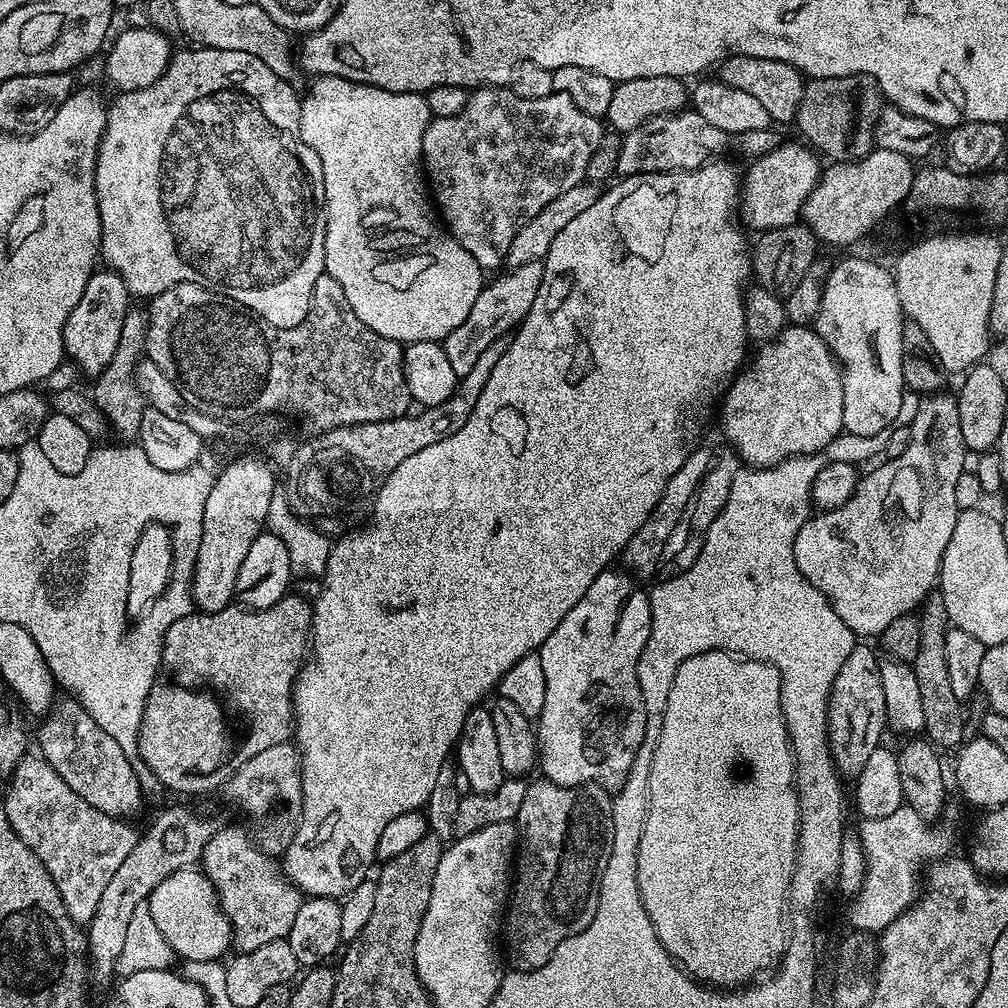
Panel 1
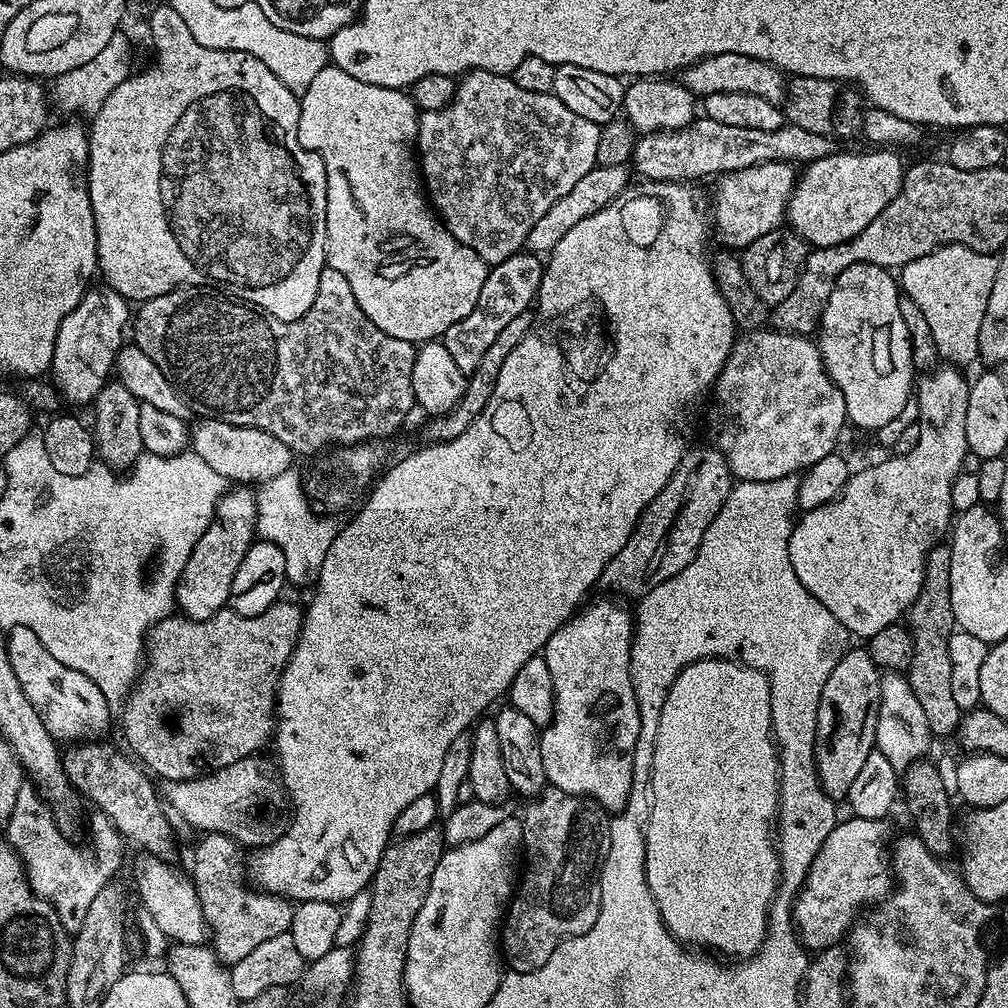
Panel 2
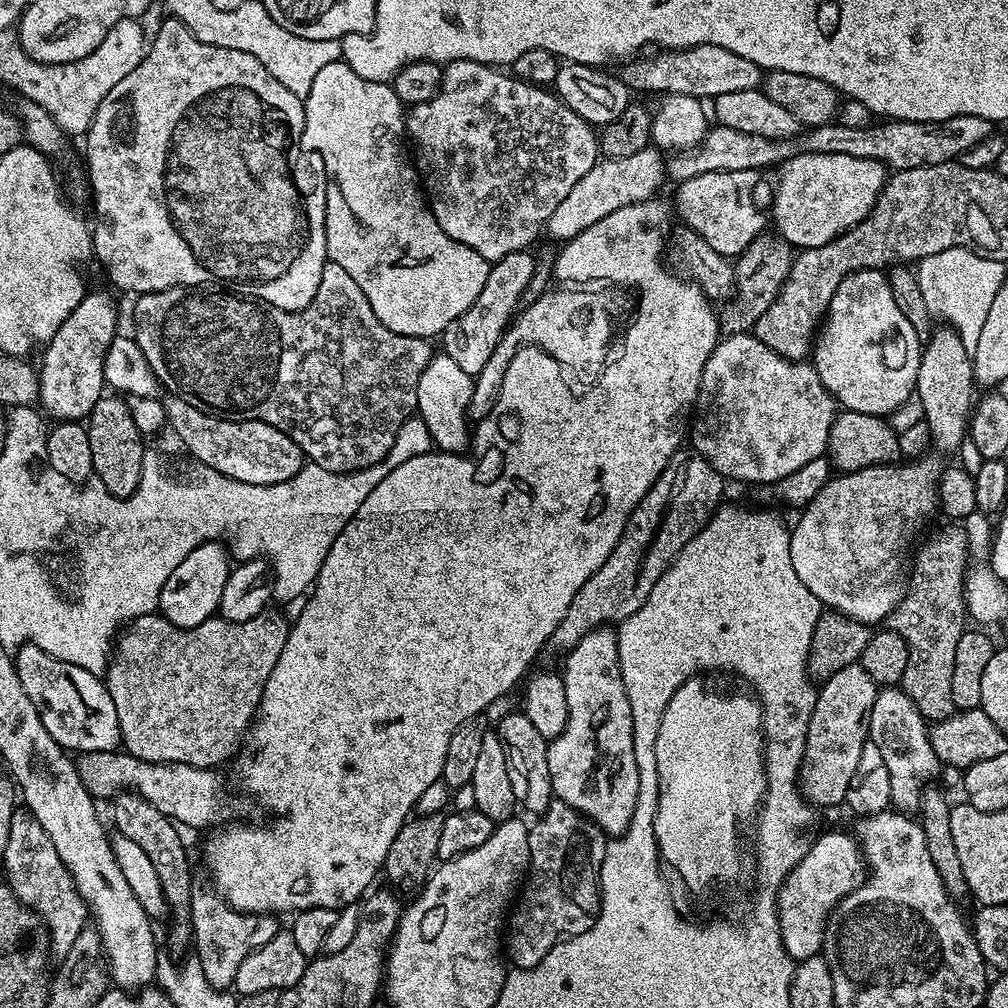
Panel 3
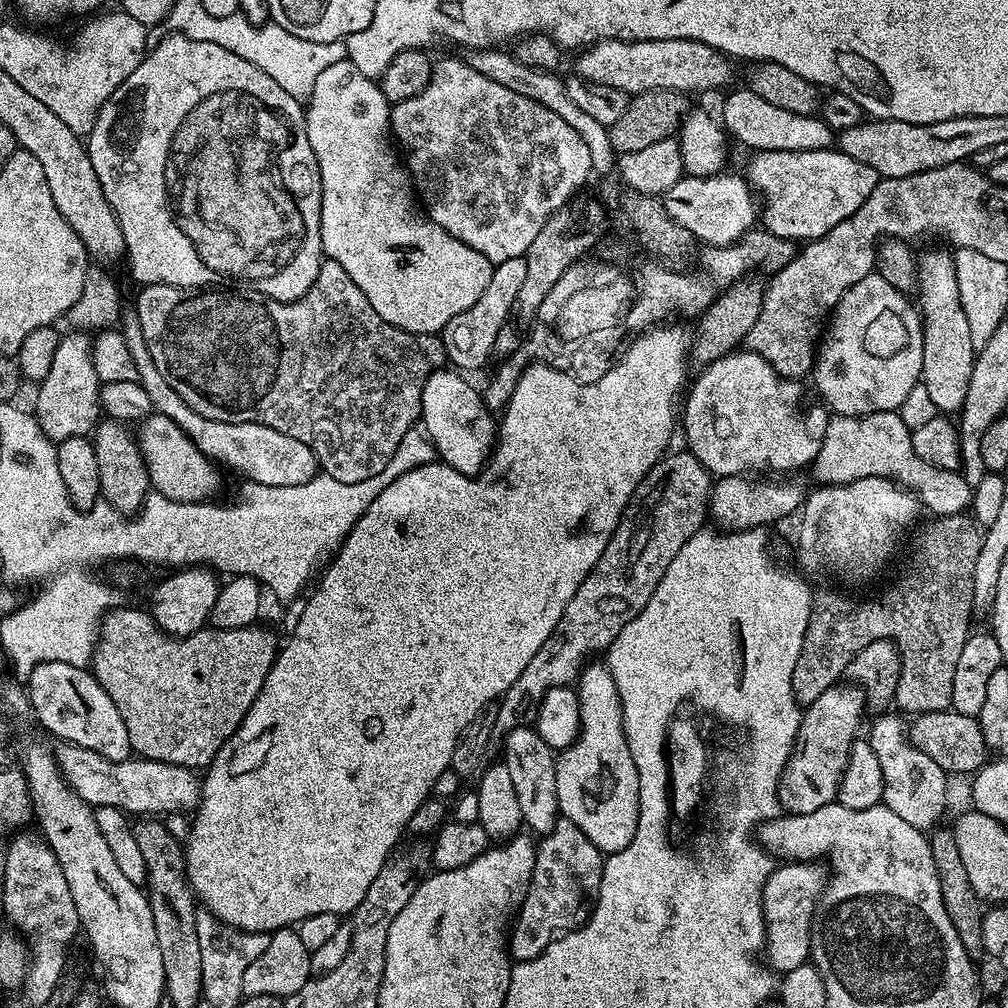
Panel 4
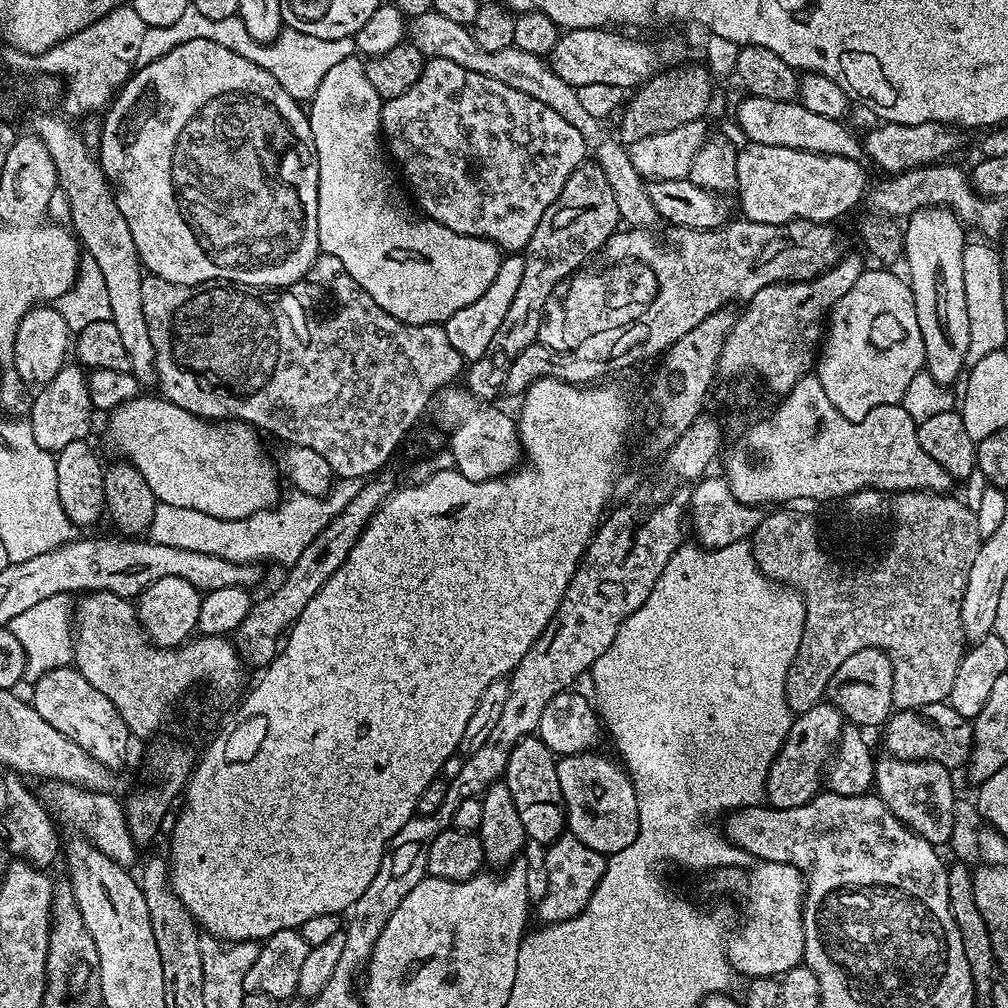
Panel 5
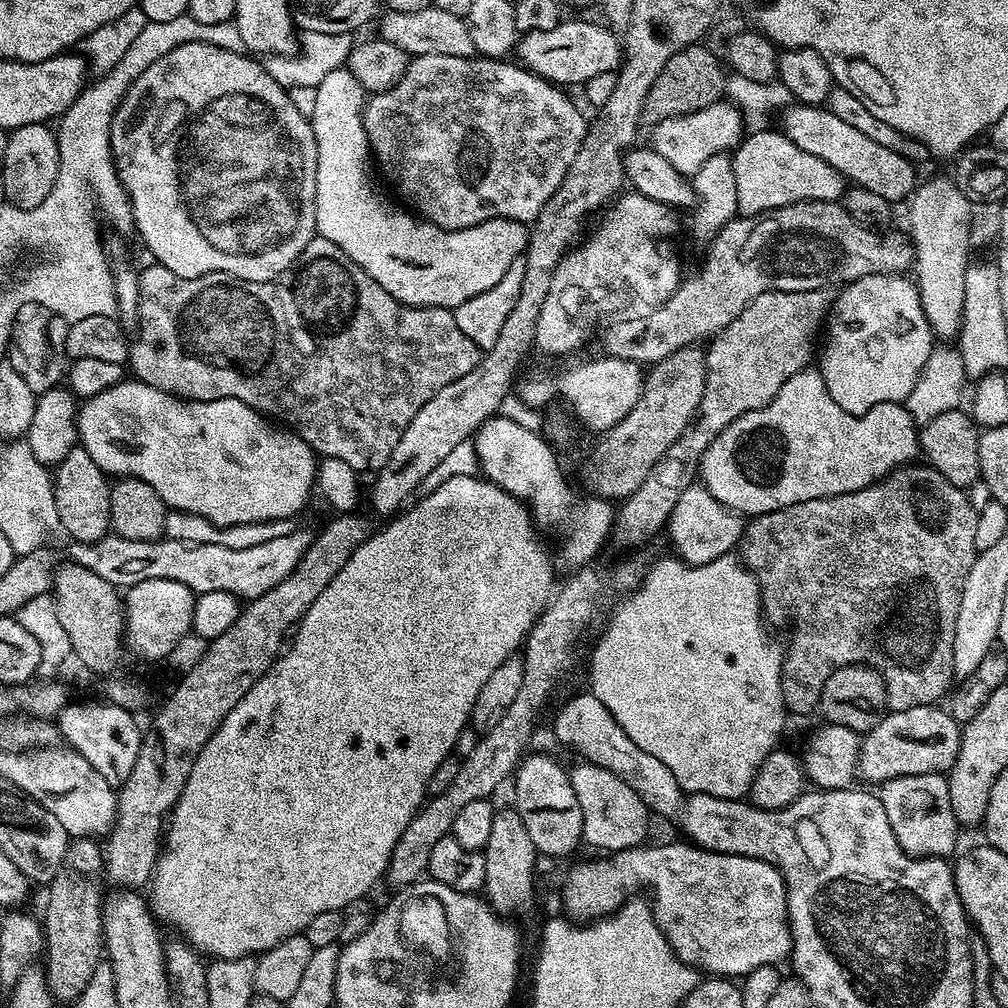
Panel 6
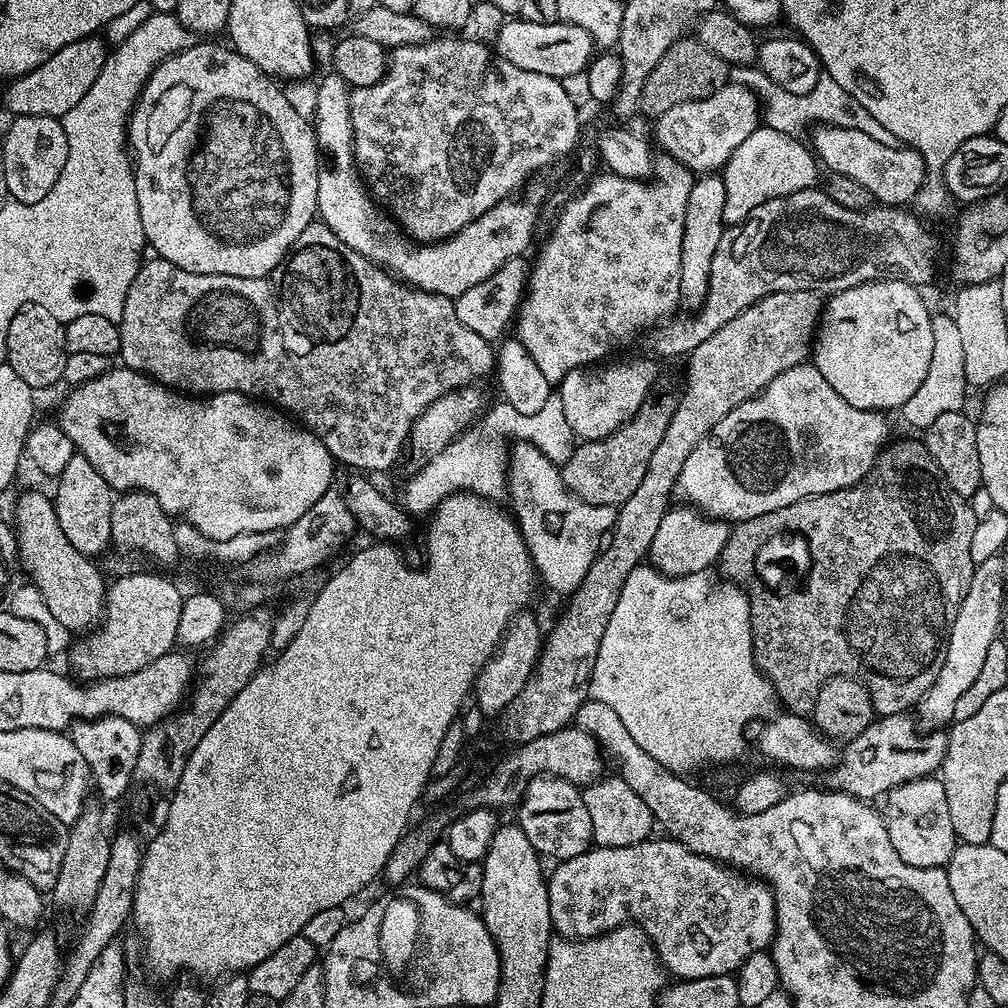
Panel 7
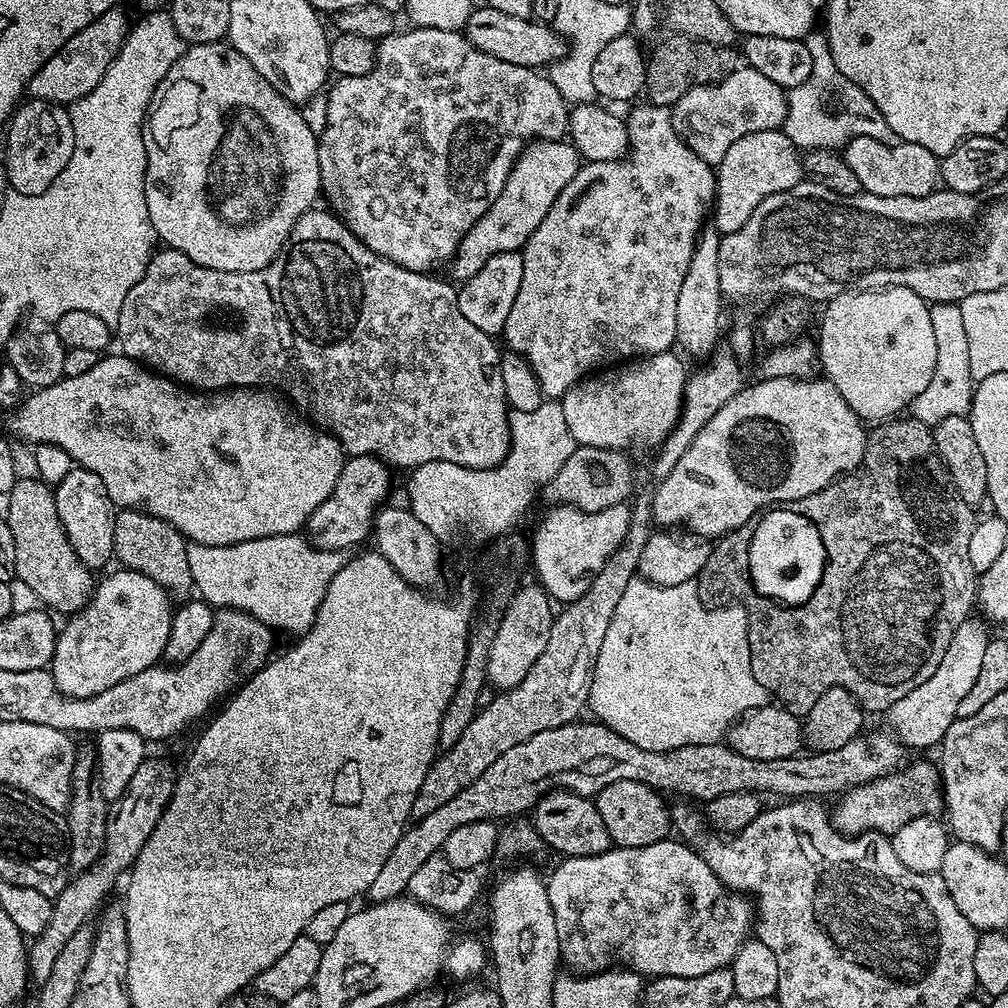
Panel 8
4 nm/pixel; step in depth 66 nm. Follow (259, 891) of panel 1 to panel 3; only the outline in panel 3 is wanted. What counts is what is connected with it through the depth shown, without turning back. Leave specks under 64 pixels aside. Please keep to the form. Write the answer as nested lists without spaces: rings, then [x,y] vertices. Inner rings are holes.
[[[193,887],[188,914],[192,926],[194,956],[200,960],[202,971],[210,984],[228,990],[235,985],[238,966],[250,958],[254,950],[266,946],[274,934],[282,930],[275,915],[266,912],[239,912],[234,910],[216,891],[215,887]]]

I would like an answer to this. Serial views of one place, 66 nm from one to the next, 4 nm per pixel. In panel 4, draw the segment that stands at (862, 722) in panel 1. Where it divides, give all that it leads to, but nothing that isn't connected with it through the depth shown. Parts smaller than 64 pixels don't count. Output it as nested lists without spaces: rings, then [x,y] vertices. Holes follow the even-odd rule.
[[[851,682],[830,685],[826,694],[818,694],[818,698],[803,709],[796,745],[780,776],[780,806],[785,813],[814,814],[814,810],[822,810],[822,806],[839,797],[852,744],[861,735],[860,719],[864,712],[866,701],[860,689]]]

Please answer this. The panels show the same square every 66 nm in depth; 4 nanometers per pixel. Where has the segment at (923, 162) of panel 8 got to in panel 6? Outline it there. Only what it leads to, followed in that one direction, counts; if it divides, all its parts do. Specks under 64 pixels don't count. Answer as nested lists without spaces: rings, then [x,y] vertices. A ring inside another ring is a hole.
[[[798,102],[785,107],[783,112],[780,125],[782,134],[800,150],[805,150],[834,167],[849,183],[871,190],[891,204],[898,203],[898,200],[905,201],[915,191],[918,177],[914,174],[915,165],[907,155],[874,142],[862,130],[847,125],[842,118],[819,105]]]

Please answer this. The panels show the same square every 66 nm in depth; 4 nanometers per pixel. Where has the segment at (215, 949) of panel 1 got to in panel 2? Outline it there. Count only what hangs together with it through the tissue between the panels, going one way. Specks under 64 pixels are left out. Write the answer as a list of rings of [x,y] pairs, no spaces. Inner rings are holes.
[[[140,854],[136,860],[136,892],[140,895],[139,907],[154,918],[154,926],[162,930],[169,941],[178,944],[204,944],[209,939],[208,923],[204,920],[200,899],[191,879],[174,872],[165,861],[157,856]]]

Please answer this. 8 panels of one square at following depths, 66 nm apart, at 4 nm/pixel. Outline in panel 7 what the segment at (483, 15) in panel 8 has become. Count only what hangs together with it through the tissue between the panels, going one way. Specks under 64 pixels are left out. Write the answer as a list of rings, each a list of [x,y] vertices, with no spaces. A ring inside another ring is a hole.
[[[519,18],[505,19],[494,39],[496,55],[522,70],[534,70],[534,74],[546,74],[563,82],[567,76],[584,72],[594,59],[594,45],[590,34],[582,26],[557,22],[526,22]]]

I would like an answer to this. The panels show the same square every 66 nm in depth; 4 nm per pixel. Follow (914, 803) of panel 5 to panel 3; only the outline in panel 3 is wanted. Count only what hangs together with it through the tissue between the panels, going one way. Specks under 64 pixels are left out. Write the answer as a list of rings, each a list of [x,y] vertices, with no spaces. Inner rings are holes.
[[[884,686],[874,698],[874,710],[870,710],[868,739],[878,746],[890,773],[890,798],[892,804],[905,814],[912,814],[920,807],[924,789],[942,771],[940,759],[934,754],[934,746],[928,737],[930,728],[923,714],[910,702],[910,698],[899,686]]]

